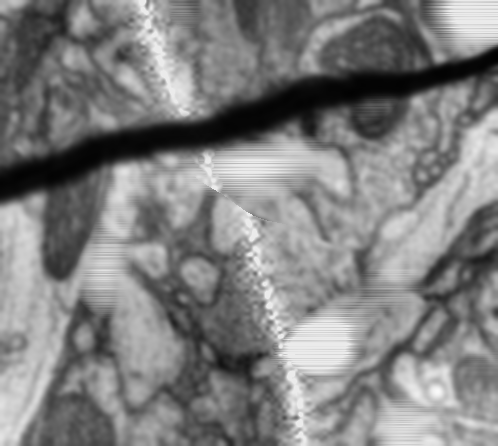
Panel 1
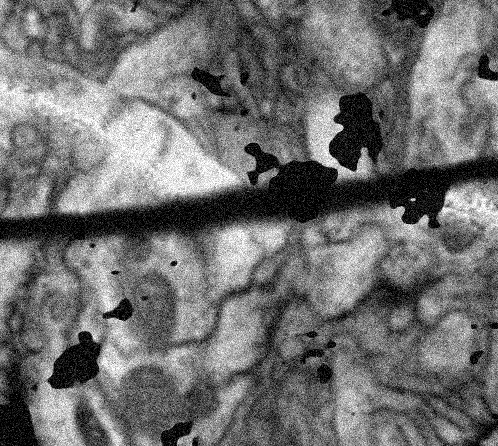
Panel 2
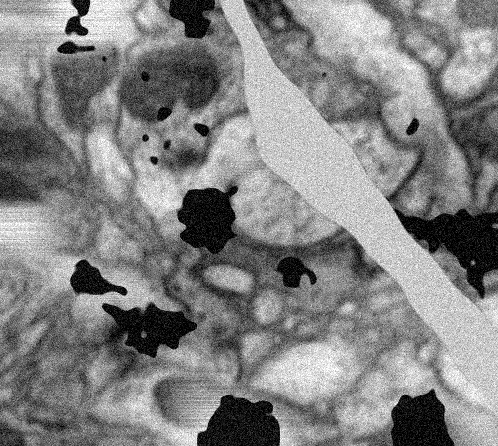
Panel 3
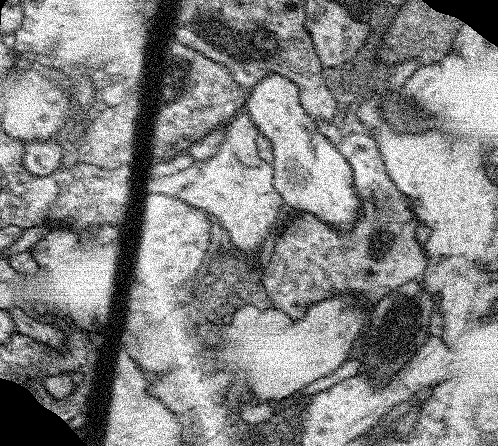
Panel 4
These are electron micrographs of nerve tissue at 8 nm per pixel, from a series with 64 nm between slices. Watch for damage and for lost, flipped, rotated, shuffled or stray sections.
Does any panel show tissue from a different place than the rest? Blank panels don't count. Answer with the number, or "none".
none

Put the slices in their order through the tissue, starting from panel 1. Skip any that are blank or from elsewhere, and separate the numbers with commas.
1, 3, 2, 4

